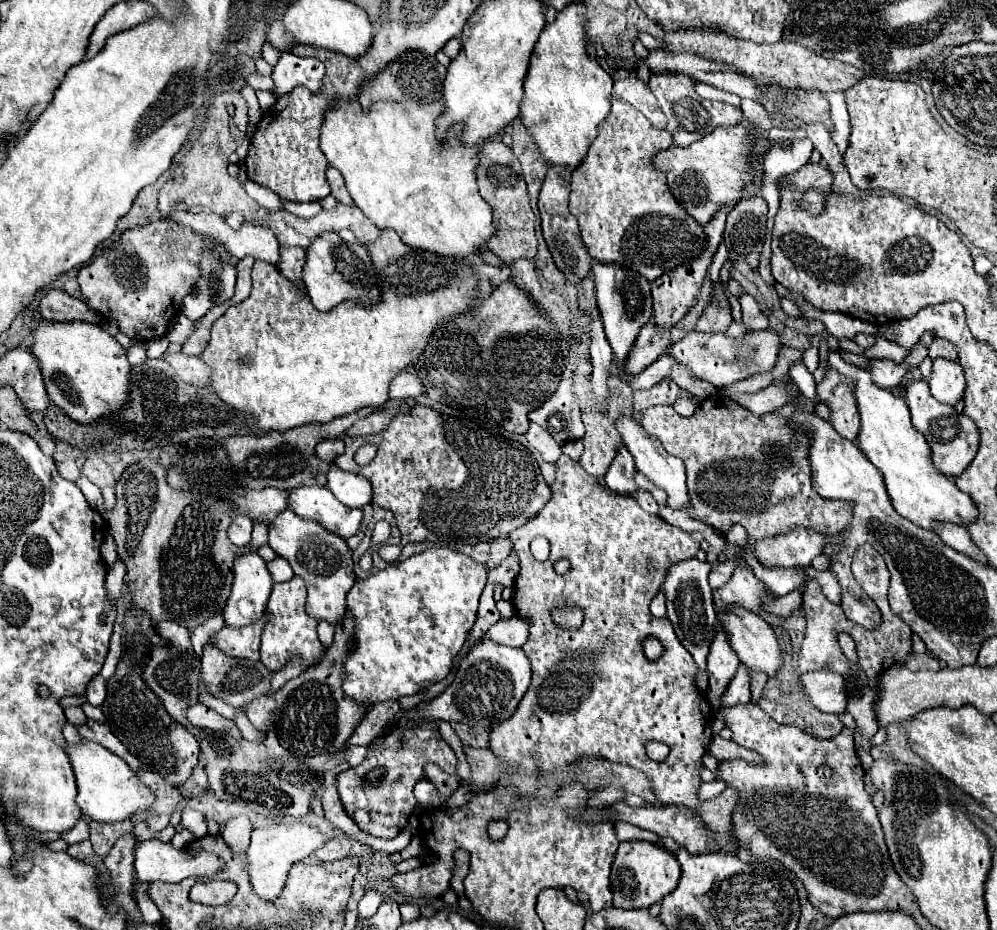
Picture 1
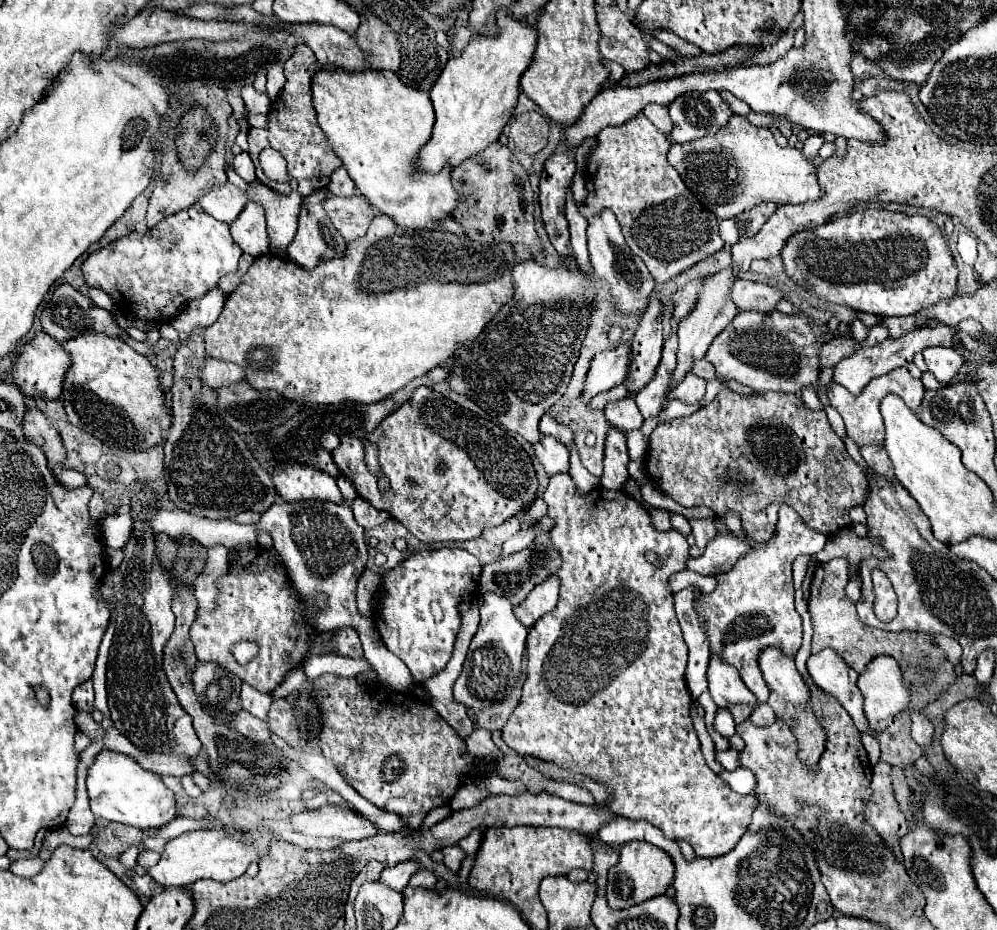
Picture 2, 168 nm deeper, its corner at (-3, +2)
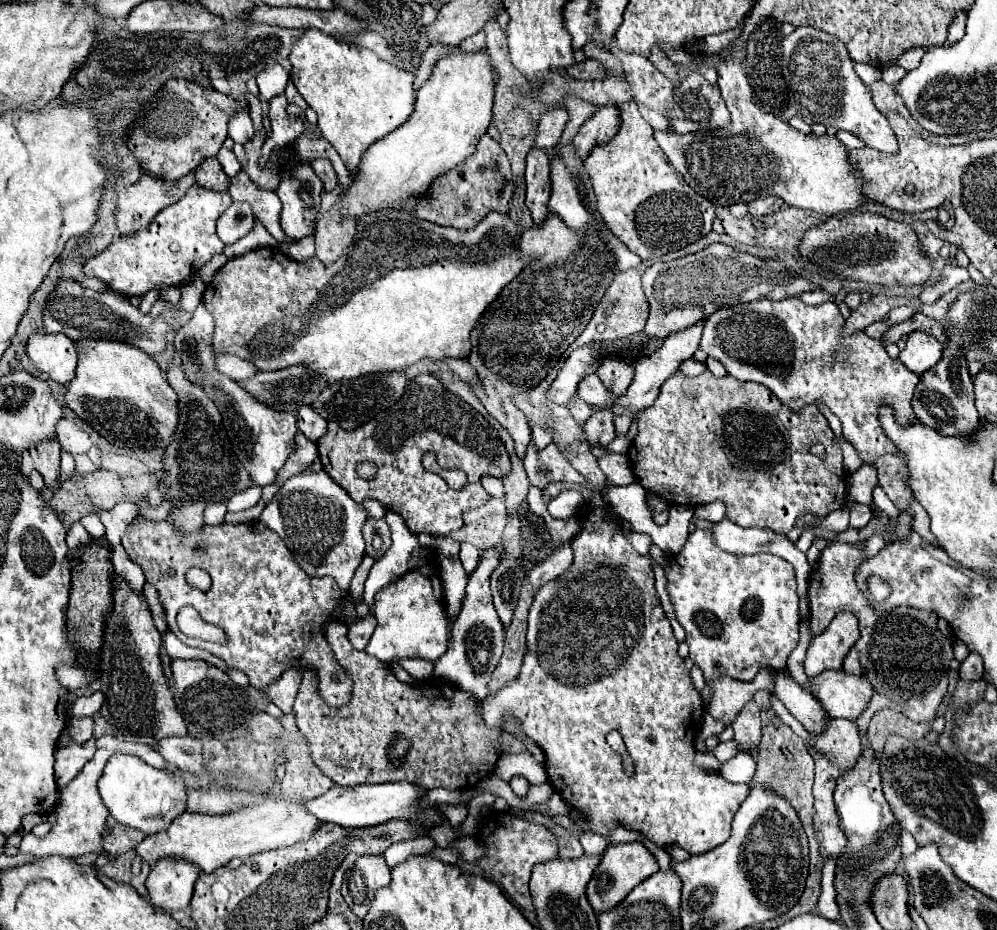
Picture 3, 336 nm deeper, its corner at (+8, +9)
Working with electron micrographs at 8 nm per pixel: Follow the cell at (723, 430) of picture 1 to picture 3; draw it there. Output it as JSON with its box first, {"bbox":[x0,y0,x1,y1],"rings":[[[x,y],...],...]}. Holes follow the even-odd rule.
{"bbox":[628,370,846,534],"rings":[[[704,370],[700,376],[688,378],[680,372],[672,374],[660,388],[660,394],[656,398],[656,402],[646,408],[640,418],[638,418],[638,436],[632,442],[630,450],[628,450],[628,458],[632,462],[632,470],[638,478],[638,482],[652,494],[660,496],[664,502],[668,504],[682,504],[682,506],[700,506],[700,504],[710,504],[720,500],[726,506],[726,518],[742,528],[770,528],[774,532],[786,534],[788,530],[792,530],[792,526],[796,524],[796,518],[812,512],[816,516],[828,516],[828,512],[834,512],[838,508],[844,508],[846,504],[846,470],[842,466],[842,456],[840,456],[840,446],[834,438],[834,432],[828,426],[828,420],[822,416],[822,412],[816,406],[806,406],[800,410],[790,410],[788,406],[784,406],[766,386],[756,384],[756,382],[738,382],[732,376],[714,376],[710,370]],[[812,444],[824,444],[826,448],[826,458],[818,458],[814,454],[810,454],[810,446]]]}

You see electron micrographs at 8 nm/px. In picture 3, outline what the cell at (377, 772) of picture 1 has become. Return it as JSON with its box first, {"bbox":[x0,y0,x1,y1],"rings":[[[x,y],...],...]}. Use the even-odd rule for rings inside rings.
{"bbox":[294,624,502,790],"rings":[[[328,624],[326,640],[332,646],[338,662],[350,672],[354,680],[352,700],[344,708],[330,708],[318,690],[318,678],[314,672],[304,672],[300,692],[294,702],[296,726],[308,738],[310,754],[316,766],[336,784],[340,786],[358,786],[358,784],[384,784],[384,782],[402,782],[408,780],[424,790],[446,788],[446,790],[464,790],[468,786],[476,786],[482,778],[494,772],[496,760],[502,754],[502,730],[488,728],[478,714],[478,700],[468,696],[468,692],[460,692],[460,688],[452,688],[452,684],[440,684],[434,676],[428,682],[404,684],[400,682],[388,664],[368,656],[366,652],[358,652],[346,638],[344,624]]]}

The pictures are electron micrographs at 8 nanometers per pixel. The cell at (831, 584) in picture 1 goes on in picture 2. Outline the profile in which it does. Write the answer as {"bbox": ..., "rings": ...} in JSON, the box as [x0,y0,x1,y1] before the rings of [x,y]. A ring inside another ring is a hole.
{"bbox":[845,579,861,603],"rings":[[[861,579],[850,580],[849,583],[847,583],[847,587],[845,587],[845,595],[847,595],[849,601],[857,603],[859,597],[861,597]]]}

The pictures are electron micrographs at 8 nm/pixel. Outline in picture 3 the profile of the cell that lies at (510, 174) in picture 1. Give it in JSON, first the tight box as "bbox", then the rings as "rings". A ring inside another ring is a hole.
{"bbox":[416,134,514,230],"rings":[[[484,134],[478,144],[476,152],[468,156],[462,164],[454,166],[448,174],[436,178],[432,182],[430,192],[424,198],[418,198],[416,216],[440,226],[452,226],[458,230],[468,230],[476,226],[488,212],[508,212],[508,200],[512,196],[514,182],[510,174],[510,162],[502,146]]]}

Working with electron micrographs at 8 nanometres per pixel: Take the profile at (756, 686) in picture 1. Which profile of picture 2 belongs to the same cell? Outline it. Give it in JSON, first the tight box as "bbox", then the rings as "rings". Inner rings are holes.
{"bbox":[729,705,755,723],"rings":[[[735,705],[735,707],[729,707],[729,713],[733,715],[735,723],[741,723],[751,715],[751,709],[755,709],[755,705]]]}

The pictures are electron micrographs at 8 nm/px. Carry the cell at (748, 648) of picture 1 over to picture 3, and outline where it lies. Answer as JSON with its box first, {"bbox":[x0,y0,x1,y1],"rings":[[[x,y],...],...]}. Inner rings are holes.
{"bbox":[774,672,826,734],"rings":[[[776,672],[776,684],[774,692],[784,702],[784,706],[790,710],[790,714],[812,734],[820,734],[826,728],[826,712],[818,704],[818,700],[804,692],[798,682],[792,680],[786,672]]]}

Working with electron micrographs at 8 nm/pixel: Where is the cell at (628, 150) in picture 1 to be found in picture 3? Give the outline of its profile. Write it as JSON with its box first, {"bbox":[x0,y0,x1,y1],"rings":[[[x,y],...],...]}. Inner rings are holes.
{"bbox":[584,100,714,260],"rings":[[[634,100],[624,102],[620,106],[620,130],[618,134],[602,146],[596,146],[590,156],[584,160],[586,170],[590,174],[594,194],[596,194],[596,208],[600,210],[604,222],[612,230],[614,236],[618,236],[634,254],[638,254],[642,260],[650,258],[660,258],[668,252],[686,248],[688,244],[704,238],[712,230],[712,220],[714,220],[714,204],[694,192],[684,178],[672,168],[668,162],[666,154],[660,150],[652,136],[652,126],[642,118],[638,112],[638,106]]]}

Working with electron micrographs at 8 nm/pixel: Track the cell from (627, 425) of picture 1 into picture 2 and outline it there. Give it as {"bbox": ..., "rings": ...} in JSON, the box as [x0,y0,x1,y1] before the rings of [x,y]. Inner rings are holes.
{"bbox":[605,397,643,431],"rings":[[[631,397],[607,403],[605,417],[613,427],[617,427],[621,431],[637,431],[643,425],[643,415],[639,413],[639,409]]]}

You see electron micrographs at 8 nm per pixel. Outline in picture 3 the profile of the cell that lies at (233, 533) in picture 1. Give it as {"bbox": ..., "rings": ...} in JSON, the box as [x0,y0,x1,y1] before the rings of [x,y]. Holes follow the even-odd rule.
{"bbox":[226,486,262,512],"rings":[[[252,486],[252,488],[248,488],[244,492],[238,492],[236,496],[232,496],[226,502],[226,506],[228,506],[230,512],[240,512],[240,510],[246,510],[246,508],[252,508],[254,504],[258,504],[260,496],[262,496],[262,488],[260,486]]]}

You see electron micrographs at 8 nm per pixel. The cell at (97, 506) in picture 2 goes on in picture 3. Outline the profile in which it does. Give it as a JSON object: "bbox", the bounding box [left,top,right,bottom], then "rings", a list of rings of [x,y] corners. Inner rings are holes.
{"bbox":[66,522,90,552],"rings":[[[76,522],[76,524],[68,530],[68,534],[66,534],[66,544],[68,544],[70,552],[78,552],[78,548],[80,548],[82,544],[88,544],[88,542],[90,542],[88,536],[90,536],[90,534],[84,530],[84,526],[82,526],[80,522]]]}

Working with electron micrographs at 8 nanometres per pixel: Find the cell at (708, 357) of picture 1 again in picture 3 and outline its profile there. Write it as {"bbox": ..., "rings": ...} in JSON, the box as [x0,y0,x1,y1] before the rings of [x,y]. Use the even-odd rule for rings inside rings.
{"bbox":[700,298,918,464],"rings":[[[800,298],[780,302],[758,300],[720,308],[704,322],[700,348],[718,358],[726,372],[742,382],[760,382],[788,408],[798,410],[810,404],[824,404],[838,416],[844,438],[856,448],[864,464],[872,464],[884,452],[900,454],[900,450],[884,434],[878,410],[892,406],[898,424],[914,424],[910,400],[918,384],[918,376],[910,372],[898,358],[890,358],[880,340],[868,338],[864,330],[844,334],[846,318],[834,302],[808,306]],[[848,348],[848,356],[838,360],[836,352]]]}

